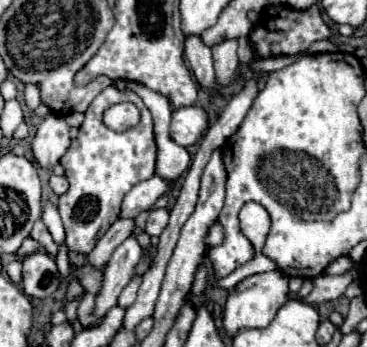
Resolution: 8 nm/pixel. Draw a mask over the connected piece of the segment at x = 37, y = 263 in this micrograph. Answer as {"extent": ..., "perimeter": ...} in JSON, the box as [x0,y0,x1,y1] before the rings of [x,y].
{"extent":[22,251,60,299],"perimeter":[[[36,251],[22,261],[22,289],[36,299],[50,297],[60,285],[60,275],[54,257],[44,251]]]}

